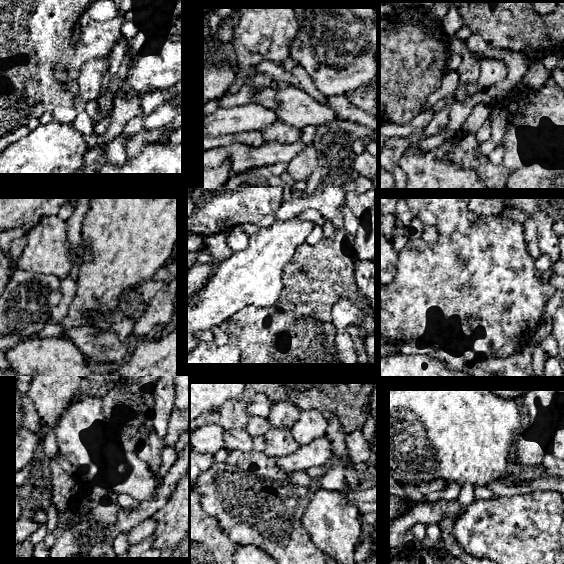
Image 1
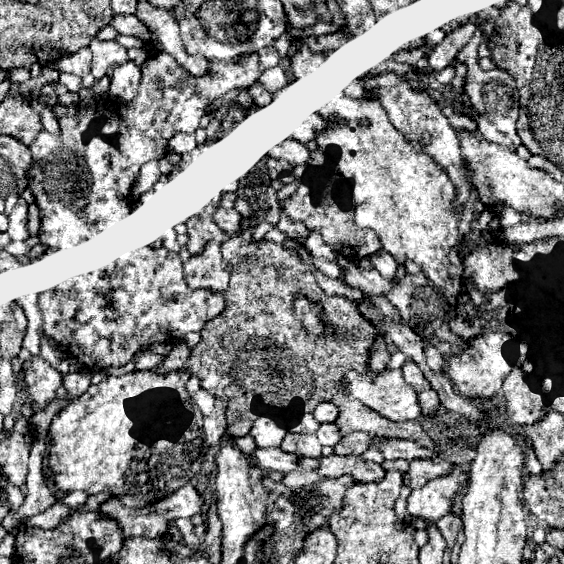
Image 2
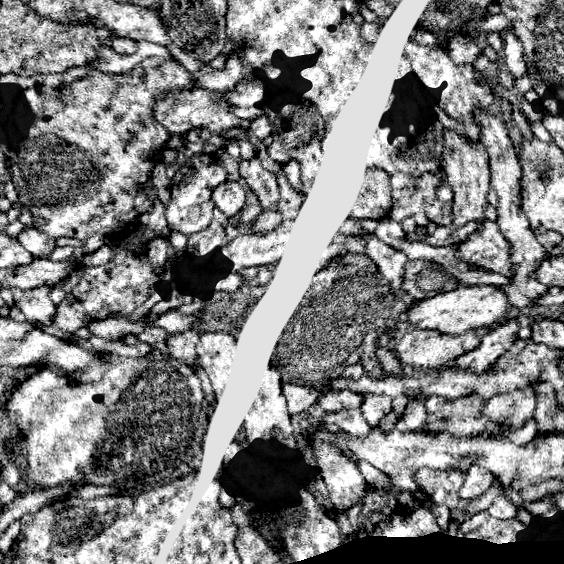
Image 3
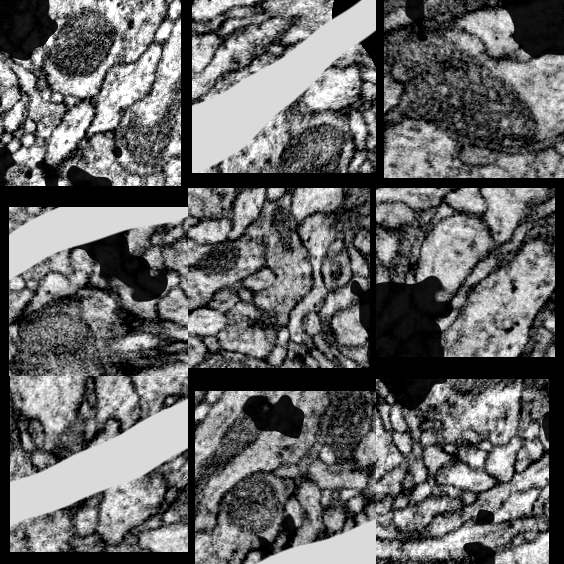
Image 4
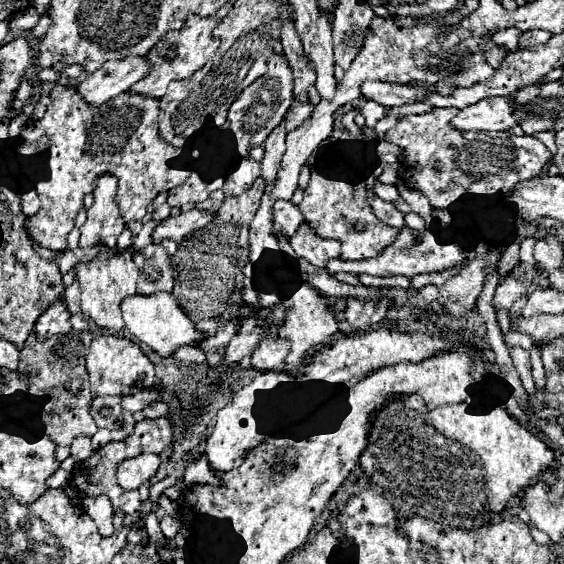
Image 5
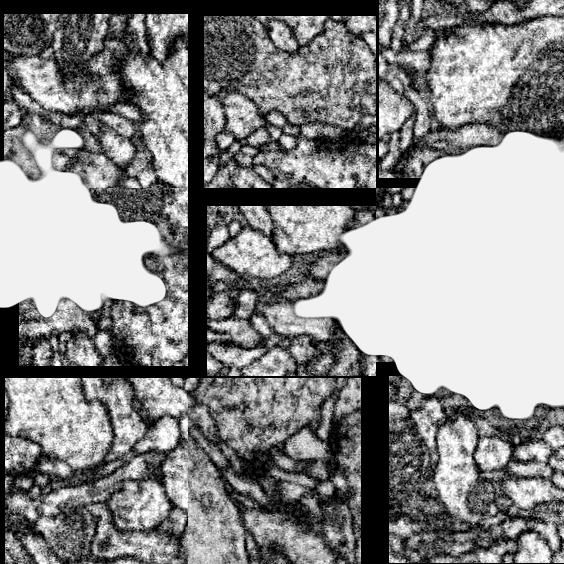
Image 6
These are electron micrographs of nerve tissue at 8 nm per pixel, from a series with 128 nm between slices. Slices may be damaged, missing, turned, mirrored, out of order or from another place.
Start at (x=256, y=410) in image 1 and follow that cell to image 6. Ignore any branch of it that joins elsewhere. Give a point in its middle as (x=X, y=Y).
(x=555, y=438)

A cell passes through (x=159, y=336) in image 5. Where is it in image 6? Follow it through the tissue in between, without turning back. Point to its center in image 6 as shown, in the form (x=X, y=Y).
(x=299, y=227)

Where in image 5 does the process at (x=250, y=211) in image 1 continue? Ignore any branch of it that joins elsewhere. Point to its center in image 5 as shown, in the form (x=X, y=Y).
(x=262, y=106)

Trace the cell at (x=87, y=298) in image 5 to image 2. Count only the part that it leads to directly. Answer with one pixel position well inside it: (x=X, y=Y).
(x=490, y=268)

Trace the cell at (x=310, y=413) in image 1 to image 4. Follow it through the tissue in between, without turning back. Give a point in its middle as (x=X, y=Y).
(x=466, y=201)

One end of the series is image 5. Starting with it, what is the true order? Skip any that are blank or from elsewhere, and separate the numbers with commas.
5, 4, 3, 6, 2, 1

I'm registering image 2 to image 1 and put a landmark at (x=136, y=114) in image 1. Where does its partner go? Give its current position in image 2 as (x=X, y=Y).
(x=425, y=138)

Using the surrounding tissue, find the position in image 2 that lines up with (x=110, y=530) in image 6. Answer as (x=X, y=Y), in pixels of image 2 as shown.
(x=458, y=309)

